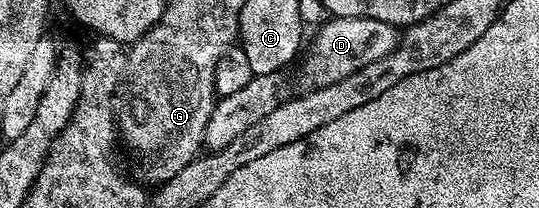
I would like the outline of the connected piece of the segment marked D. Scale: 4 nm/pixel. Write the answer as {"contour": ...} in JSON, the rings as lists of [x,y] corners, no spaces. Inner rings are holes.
{"contour":[[[350,16],[330,17],[326,23],[317,29],[317,37],[313,45],[304,53],[301,64],[302,89],[310,90],[323,86],[335,85],[343,78],[367,66],[377,58],[386,57],[396,49],[399,30],[393,24],[381,22],[373,18],[351,18]]]}

